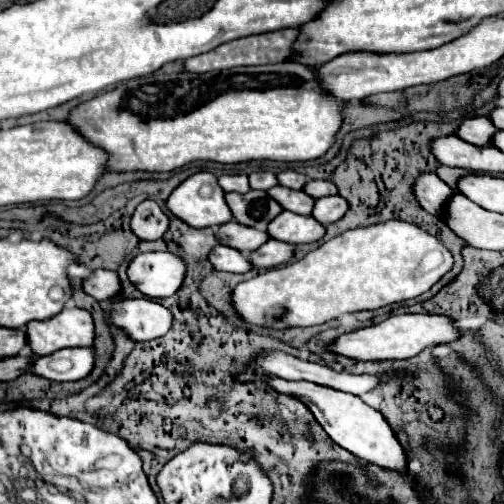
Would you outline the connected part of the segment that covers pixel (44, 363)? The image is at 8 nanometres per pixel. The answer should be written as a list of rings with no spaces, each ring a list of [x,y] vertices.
[[[89,347],[61,349],[45,357],[35,357],[31,361],[29,373],[35,373],[37,377],[57,383],[79,381],[91,373],[91,365],[93,365],[93,353]]]

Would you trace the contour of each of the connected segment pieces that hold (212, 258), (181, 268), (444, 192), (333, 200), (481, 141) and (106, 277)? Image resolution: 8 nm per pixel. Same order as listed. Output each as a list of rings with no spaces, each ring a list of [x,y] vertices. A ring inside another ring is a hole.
[[[215,245],[211,253],[207,255],[209,263],[215,271],[227,271],[227,273],[247,273],[251,269],[251,263],[247,261],[247,253],[239,253],[225,245]]]
[[[139,253],[127,267],[129,281],[151,299],[173,295],[185,277],[185,263],[173,253]]]
[[[433,171],[421,173],[413,183],[415,199],[431,215],[439,215],[439,209],[443,209],[443,201],[447,201],[451,193],[453,189],[445,181],[441,181]]]
[[[329,195],[323,199],[317,199],[313,205],[311,215],[321,223],[321,225],[329,225],[339,221],[343,215],[347,213],[347,201],[343,201],[343,197],[339,195]]]
[[[469,117],[455,131],[459,139],[471,145],[489,145],[493,133],[495,133],[495,125],[491,125],[487,117]]]
[[[95,269],[87,279],[83,279],[83,291],[91,297],[95,297],[97,301],[105,301],[105,299],[113,299],[117,297],[121,285],[117,281],[117,273],[115,271],[107,271],[107,269]]]

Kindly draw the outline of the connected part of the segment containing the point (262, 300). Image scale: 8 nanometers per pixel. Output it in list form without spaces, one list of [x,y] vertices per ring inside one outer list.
[[[385,221],[383,225],[369,225],[341,233],[339,237],[329,239],[291,265],[269,269],[249,281],[239,283],[231,291],[231,305],[245,323],[257,327],[289,329],[321,325],[343,313],[373,311],[391,303],[413,299],[431,289],[451,269],[451,265],[451,253],[447,253],[447,249],[443,249],[443,245],[435,241],[435,237],[423,233],[423,229],[419,229],[417,225],[403,225],[403,221]]]

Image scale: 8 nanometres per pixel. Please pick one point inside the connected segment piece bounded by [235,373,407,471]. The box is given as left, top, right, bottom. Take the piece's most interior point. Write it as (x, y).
(354, 425)

